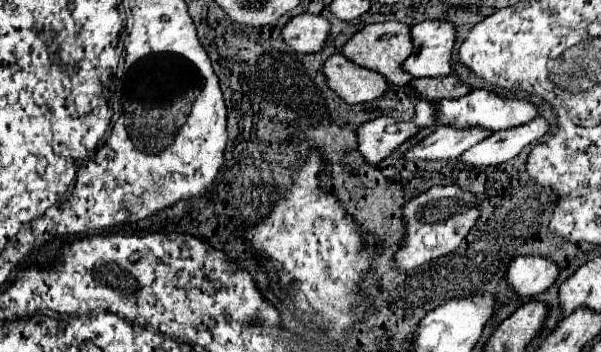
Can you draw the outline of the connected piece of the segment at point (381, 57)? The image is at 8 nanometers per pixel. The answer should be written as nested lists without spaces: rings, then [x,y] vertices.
[[[390,20],[390,22],[382,22],[382,24],[368,24],[366,28],[362,28],[358,34],[352,36],[352,40],[348,40],[348,44],[344,46],[344,56],[348,56],[348,60],[370,68],[370,70],[378,70],[380,74],[384,74],[388,78],[388,82],[396,84],[396,86],[406,86],[412,76],[408,72],[402,70],[402,62],[404,58],[408,58],[408,54],[412,54],[414,46],[412,46],[412,36],[410,36],[410,26]]]

